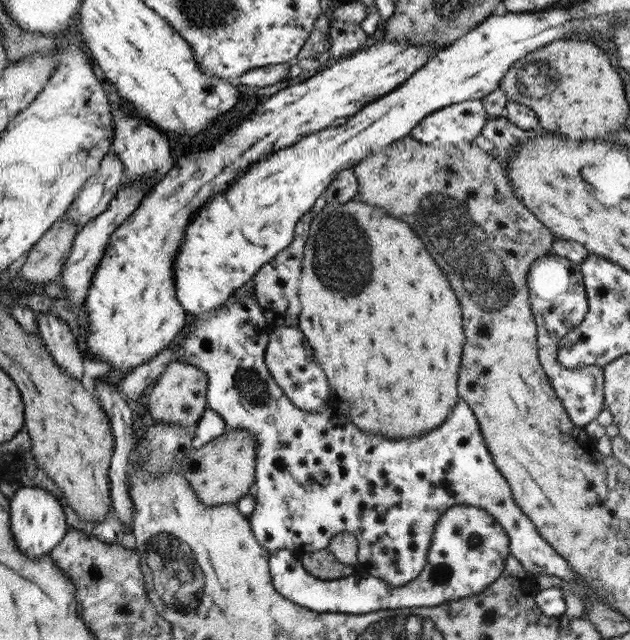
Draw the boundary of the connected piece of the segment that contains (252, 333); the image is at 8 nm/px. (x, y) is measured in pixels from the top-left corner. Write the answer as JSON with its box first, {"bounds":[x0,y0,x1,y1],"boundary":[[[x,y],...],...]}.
{"bounds":[179,293,608,613],"boundary":[[[246,293],[238,299],[230,298],[208,315],[196,316],[179,337],[179,350],[182,351],[179,360],[200,368],[206,376],[206,406],[224,419],[227,428],[242,428],[254,436],[255,505],[247,520],[252,536],[266,552],[286,549],[298,557],[326,549],[332,536],[348,532],[357,542],[357,573],[398,588],[415,579],[426,564],[430,531],[442,513],[454,505],[477,506],[486,510],[502,526],[508,536],[509,555],[516,558],[527,573],[556,576],[563,582],[582,587],[584,613],[586,607],[596,599],[608,605],[538,535],[530,519],[514,503],[508,483],[493,464],[477,420],[466,402],[459,398],[446,420],[422,436],[390,440],[372,432],[364,434],[333,405],[324,406],[318,412],[304,411],[292,404],[274,382],[263,362],[268,331],[269,326],[262,317],[262,309],[258,307],[253,293]]]}

